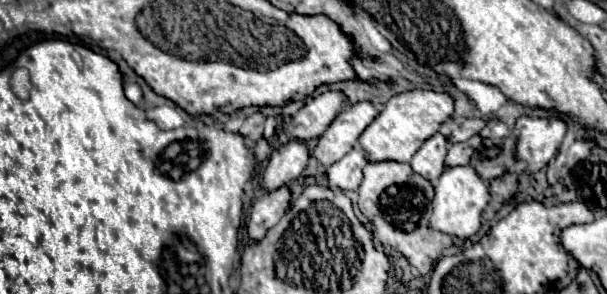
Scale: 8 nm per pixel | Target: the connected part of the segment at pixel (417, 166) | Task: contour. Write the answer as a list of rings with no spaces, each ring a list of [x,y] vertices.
[[[442,134],[428,138],[428,142],[424,142],[424,146],[414,154],[414,158],[410,162],[412,170],[416,170],[416,174],[428,178],[430,182],[436,182],[446,168],[444,158],[448,152],[448,144],[450,144],[450,140]]]

